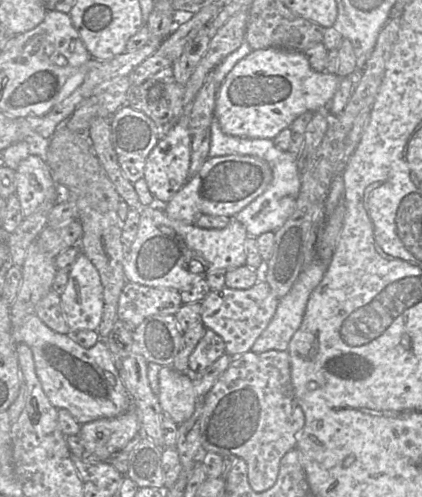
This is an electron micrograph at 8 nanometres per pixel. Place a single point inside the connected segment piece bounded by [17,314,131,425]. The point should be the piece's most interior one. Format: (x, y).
(84, 381)

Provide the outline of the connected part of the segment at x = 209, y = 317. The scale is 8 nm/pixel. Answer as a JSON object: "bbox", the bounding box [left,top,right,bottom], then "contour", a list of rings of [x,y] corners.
{"bbox":[200,280,279,356],"contour":[[[260,280],[249,289],[234,289],[224,286],[220,290],[211,290],[201,301],[200,321],[203,325],[217,333],[225,342],[225,353],[239,356],[251,350],[254,342],[268,326],[273,318],[279,300],[265,281]]]}

